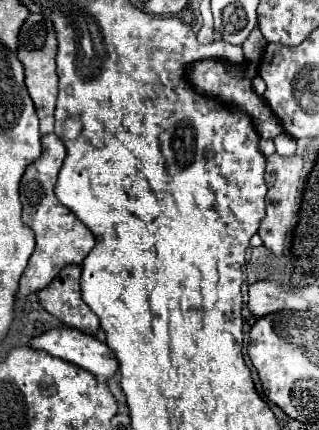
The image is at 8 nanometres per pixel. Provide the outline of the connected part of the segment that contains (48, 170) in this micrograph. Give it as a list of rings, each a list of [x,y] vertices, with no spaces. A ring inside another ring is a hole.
[[[43,135],[41,137],[41,155],[25,169],[23,179],[21,179],[21,203],[23,203],[23,223],[27,223],[35,231],[37,247],[29,259],[27,269],[21,275],[21,285],[17,297],[23,299],[31,291],[41,291],[47,287],[55,275],[65,267],[65,265],[81,265],[83,259],[89,255],[89,251],[95,245],[93,233],[71,213],[71,209],[63,207],[53,193],[61,163],[65,159],[65,145],[63,141],[55,135]]]

